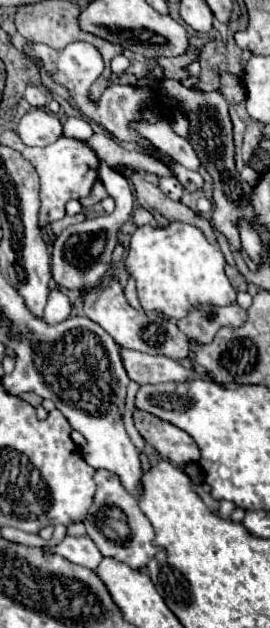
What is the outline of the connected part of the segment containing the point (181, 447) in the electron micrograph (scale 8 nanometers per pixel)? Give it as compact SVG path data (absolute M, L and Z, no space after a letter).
M141 410L133 412L133 420L135 420L135 428L145 438L145 442L149 442L171 464L181 466L199 460L197 442L193 442L193 438L181 428Z

